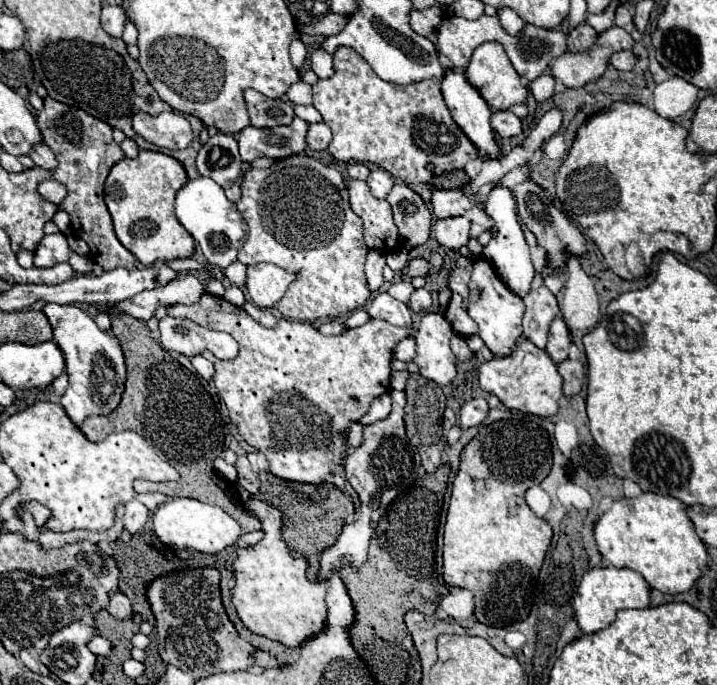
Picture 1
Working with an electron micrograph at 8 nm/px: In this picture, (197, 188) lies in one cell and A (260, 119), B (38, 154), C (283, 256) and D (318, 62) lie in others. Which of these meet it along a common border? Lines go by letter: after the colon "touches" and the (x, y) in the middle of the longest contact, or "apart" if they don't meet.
A: apart
B: apart
C: touches (241, 215)
D: apart

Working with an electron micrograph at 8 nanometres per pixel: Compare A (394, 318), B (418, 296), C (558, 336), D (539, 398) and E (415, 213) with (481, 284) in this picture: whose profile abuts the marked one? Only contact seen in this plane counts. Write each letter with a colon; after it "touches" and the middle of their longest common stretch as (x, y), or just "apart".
A: apart
B: apart
C: apart
D: touches (511, 351)
E: apart

